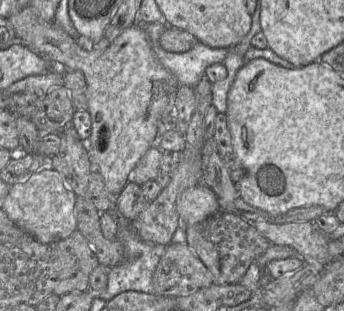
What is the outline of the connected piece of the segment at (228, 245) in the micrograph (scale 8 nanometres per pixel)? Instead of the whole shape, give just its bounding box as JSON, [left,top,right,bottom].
[185,209,271,285]

